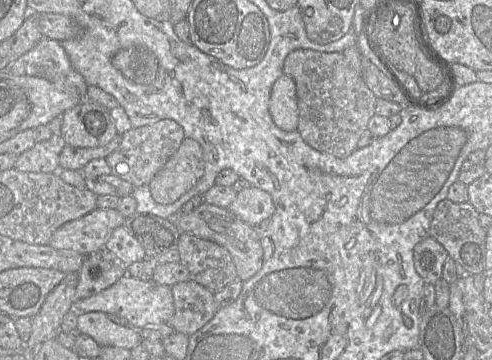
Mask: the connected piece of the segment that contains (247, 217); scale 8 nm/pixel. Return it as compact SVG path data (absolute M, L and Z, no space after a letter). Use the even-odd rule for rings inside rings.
M254 186L238 192L235 200L228 208L251 226L271 218L275 212L271 195Z

